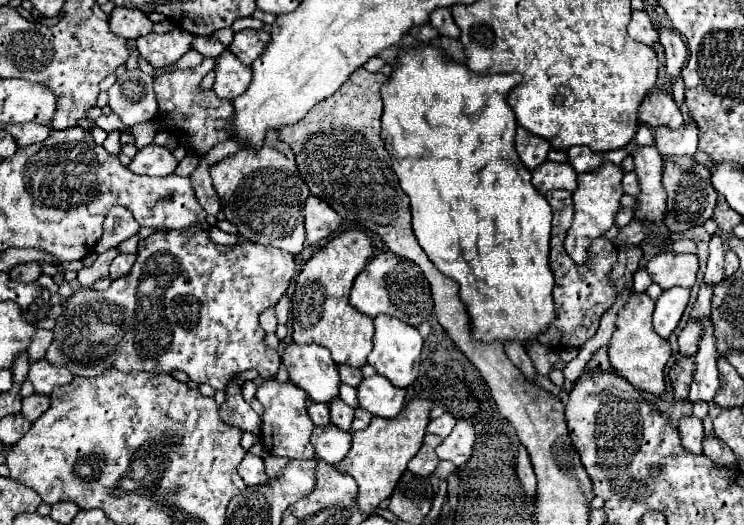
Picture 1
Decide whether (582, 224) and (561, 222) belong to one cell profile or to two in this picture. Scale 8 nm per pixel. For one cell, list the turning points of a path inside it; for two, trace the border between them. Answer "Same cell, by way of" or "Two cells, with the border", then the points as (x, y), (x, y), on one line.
Two cells, with the border (573, 193), (573, 221), (564, 241), (567, 254), (573, 259), (575, 264), (586, 264), (589, 259), (588, 249), (590, 245), (597, 238), (604, 237)

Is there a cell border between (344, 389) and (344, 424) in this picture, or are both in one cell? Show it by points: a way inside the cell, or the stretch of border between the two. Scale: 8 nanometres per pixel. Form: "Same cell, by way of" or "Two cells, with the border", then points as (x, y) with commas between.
Two cells, with the border (339, 395), (347, 404), (349, 404), (349, 406), (356, 407)

